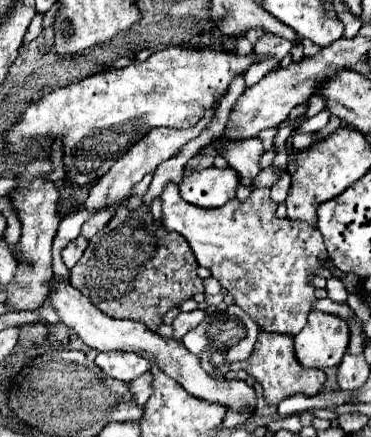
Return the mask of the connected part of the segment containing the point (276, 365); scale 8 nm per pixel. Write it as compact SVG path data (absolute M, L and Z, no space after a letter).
M262 329L258 333L252 355L244 361L232 363L230 369L232 371L244 369L244 371L248 371L248 375L254 375L254 379L264 389L264 399L266 399L268 405L276 405L278 401L282 401L284 397L290 397L292 393L316 395L324 387L324 381L326 381L326 373L322 369L308 369L308 367L300 365L300 361L294 355L294 337L292 335L266 333Z

